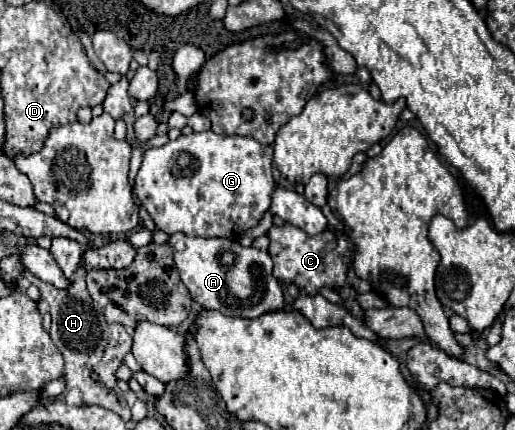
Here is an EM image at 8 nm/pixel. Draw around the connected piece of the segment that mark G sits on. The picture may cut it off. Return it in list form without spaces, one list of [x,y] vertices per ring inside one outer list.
[[[200,132],[170,140],[160,148],[144,152],[142,168],[134,180],[134,192],[142,206],[152,216],[158,230],[174,234],[184,232],[188,236],[220,236],[240,238],[246,230],[258,224],[264,212],[270,208],[270,196],[274,190],[272,178],[272,146],[260,144],[248,136],[220,136],[214,132]]]

